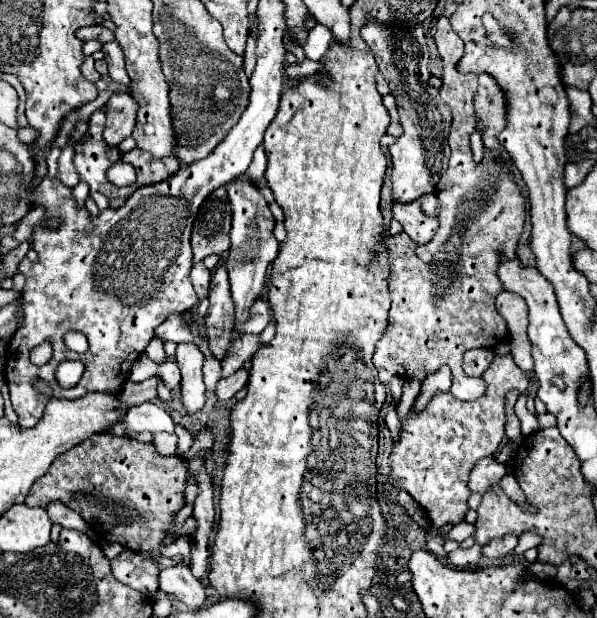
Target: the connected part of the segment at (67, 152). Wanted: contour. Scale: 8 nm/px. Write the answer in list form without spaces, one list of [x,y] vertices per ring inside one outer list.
[[[68,143],[66,147],[62,147],[62,155],[58,159],[58,179],[66,185],[66,187],[74,187],[78,185],[78,173],[74,169],[74,145]]]

